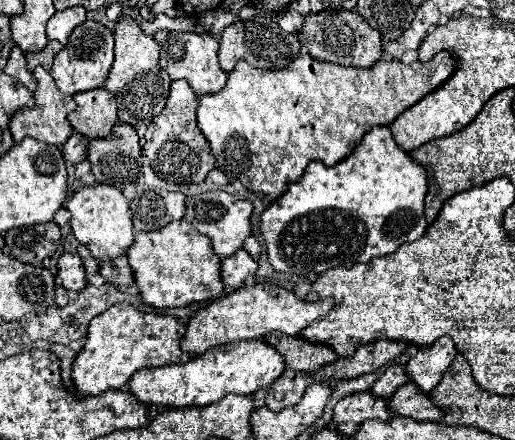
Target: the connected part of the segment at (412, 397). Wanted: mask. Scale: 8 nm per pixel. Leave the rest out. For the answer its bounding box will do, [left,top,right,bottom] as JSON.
[388,382,442,422]

